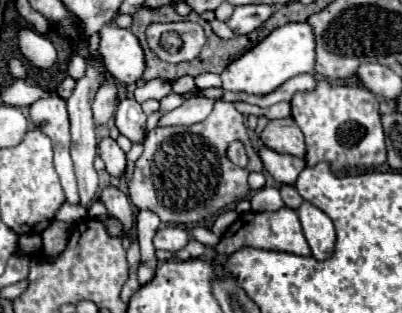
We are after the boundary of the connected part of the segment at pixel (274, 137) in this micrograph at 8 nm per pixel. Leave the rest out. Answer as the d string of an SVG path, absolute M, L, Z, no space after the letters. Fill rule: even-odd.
M292 118L270 120L268 126L262 130L260 140L264 142L264 146L280 154L292 154L298 158L304 158L306 154L304 134L300 132L298 124Z

